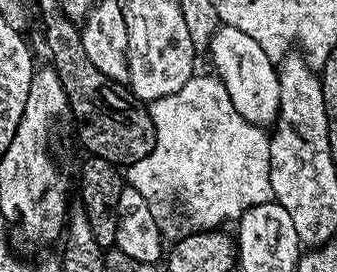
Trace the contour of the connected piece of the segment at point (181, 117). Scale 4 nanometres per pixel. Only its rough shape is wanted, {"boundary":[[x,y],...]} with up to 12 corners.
{"boundary":[[196,73],[150,103],[155,147],[126,167],[199,228],[272,201],[268,131]]}

